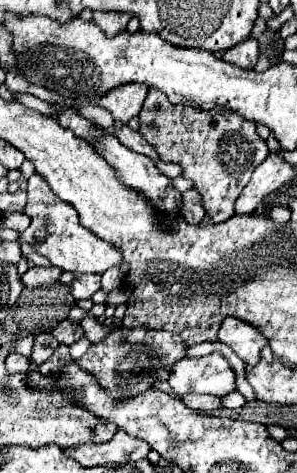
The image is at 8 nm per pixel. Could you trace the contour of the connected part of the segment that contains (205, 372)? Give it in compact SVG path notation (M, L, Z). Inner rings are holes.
M219 354L203 358L181 358L169 372L169 386L177 396L185 394L213 394L223 396L235 390L235 372Z

